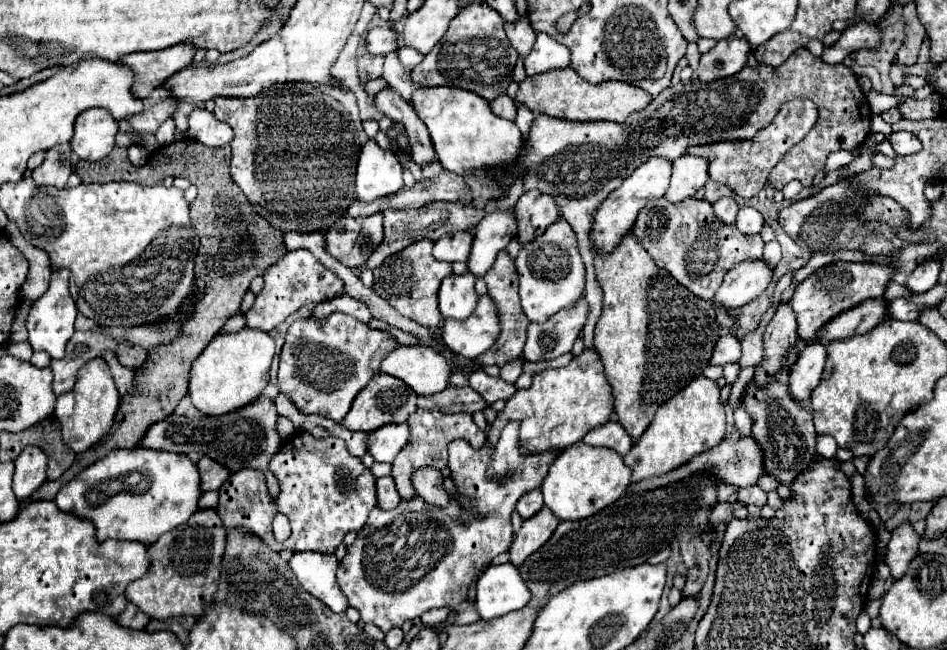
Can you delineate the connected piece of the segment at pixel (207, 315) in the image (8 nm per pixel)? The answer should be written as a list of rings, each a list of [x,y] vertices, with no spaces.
[[[184,139],[184,141],[176,141],[176,143],[170,143],[166,147],[160,147],[154,151],[154,155],[148,159],[146,165],[142,167],[134,167],[128,159],[128,149],[126,147],[114,147],[110,151],[110,155],[106,155],[102,161],[78,161],[74,171],[82,177],[84,183],[108,183],[108,181],[130,181],[130,183],[138,183],[138,185],[162,185],[162,179],[168,175],[168,177],[186,177],[192,185],[196,185],[198,189],[198,197],[196,201],[190,205],[190,217],[192,217],[192,227],[196,229],[196,233],[200,235],[200,251],[198,251],[198,257],[196,257],[196,287],[200,291],[200,301],[196,303],[194,307],[194,315],[190,317],[190,321],[182,327],[180,331],[180,337],[172,343],[172,345],[160,345],[156,349],[150,349],[148,351],[148,359],[146,363],[136,369],[136,381],[138,381],[138,393],[132,393],[132,395],[126,395],[126,399],[120,403],[120,409],[116,413],[116,419],[114,419],[114,425],[112,429],[108,431],[108,435],[100,441],[100,445],[92,447],[90,451],[86,453],[78,453],[76,455],[76,461],[74,465],[56,481],[46,481],[32,497],[30,501],[36,501],[36,499],[54,499],[56,493],[72,479],[76,477],[82,469],[86,469],[88,465],[92,465],[96,459],[102,459],[106,457],[110,451],[114,449],[132,449],[138,445],[138,441],[142,439],[144,431],[156,423],[156,421],[162,421],[166,419],[174,407],[178,405],[178,401],[188,393],[188,379],[190,379],[190,369],[192,369],[192,363],[198,359],[198,355],[204,351],[204,347],[208,345],[208,341],[212,337],[218,335],[218,331],[222,329],[222,325],[232,317],[236,315],[236,311],[240,309],[240,303],[242,303],[242,297],[244,293],[250,289],[250,281],[258,275],[262,275],[270,265],[278,263],[284,255],[286,255],[286,245],[282,241],[282,231],[274,229],[264,217],[258,217],[258,213],[254,213],[254,207],[246,201],[246,195],[238,189],[238,185],[234,185],[232,177],[230,177],[230,145],[226,147],[218,147],[218,149],[210,149],[198,141],[190,141],[190,139]]]

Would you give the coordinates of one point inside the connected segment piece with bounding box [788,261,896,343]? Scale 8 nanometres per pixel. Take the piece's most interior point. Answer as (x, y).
(837, 287)

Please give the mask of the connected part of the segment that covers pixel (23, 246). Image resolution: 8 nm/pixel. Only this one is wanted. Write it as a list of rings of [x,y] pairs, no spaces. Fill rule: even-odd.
[[[8,221],[6,225],[6,235],[8,239],[24,253],[24,257],[30,263],[30,271],[28,271],[28,279],[24,281],[24,285],[20,287],[20,301],[22,303],[34,303],[34,299],[38,299],[46,289],[48,289],[48,279],[50,279],[50,259],[48,253],[30,245],[22,233],[18,231],[18,227],[14,225],[14,221]]]

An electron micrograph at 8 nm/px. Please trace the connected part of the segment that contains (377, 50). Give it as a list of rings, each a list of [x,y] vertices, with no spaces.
[[[374,27],[366,35],[366,49],[372,55],[386,55],[390,51],[398,49],[396,33],[386,27]]]

